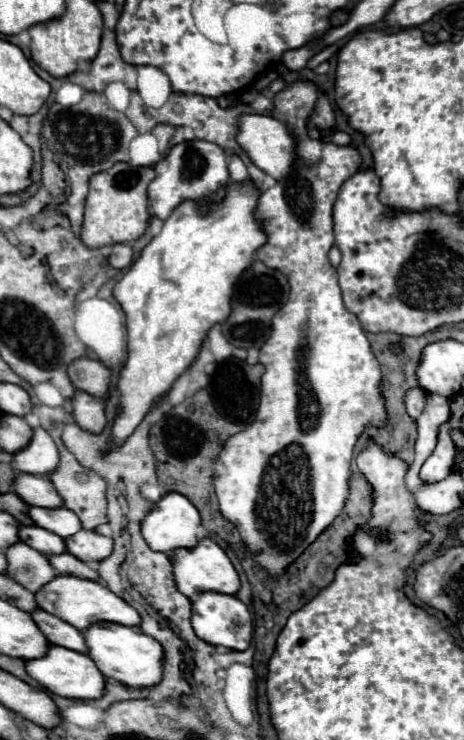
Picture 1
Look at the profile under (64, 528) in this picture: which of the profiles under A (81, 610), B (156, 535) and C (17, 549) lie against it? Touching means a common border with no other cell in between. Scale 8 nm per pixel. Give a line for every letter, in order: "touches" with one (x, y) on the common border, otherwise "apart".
A: apart
B: apart
C: apart

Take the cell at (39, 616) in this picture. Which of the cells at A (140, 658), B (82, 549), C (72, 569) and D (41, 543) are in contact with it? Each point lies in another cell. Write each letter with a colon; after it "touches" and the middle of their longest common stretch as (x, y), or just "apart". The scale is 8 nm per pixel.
A: touches (85, 642)
B: apart
C: apart
D: apart

